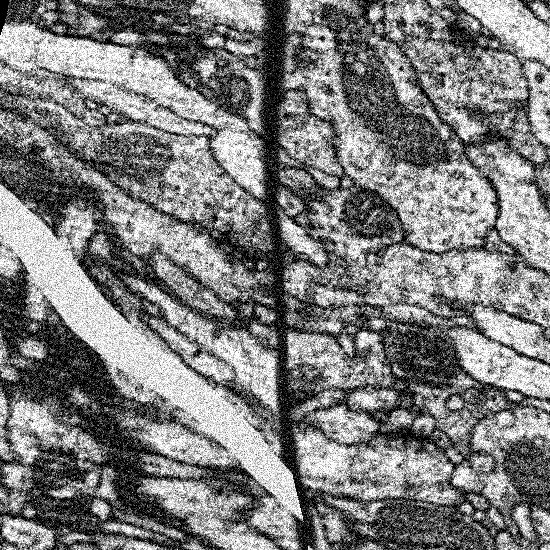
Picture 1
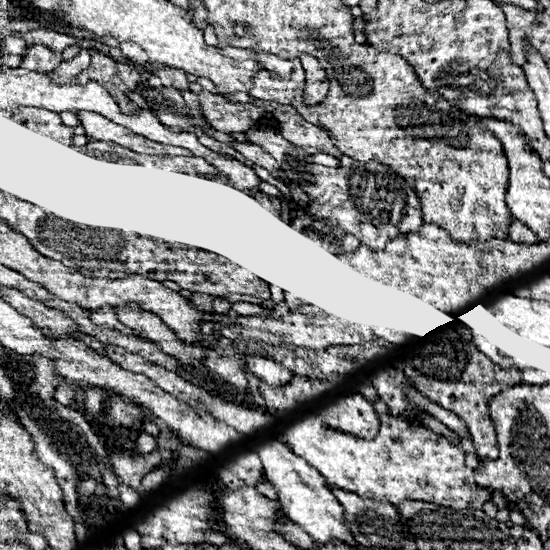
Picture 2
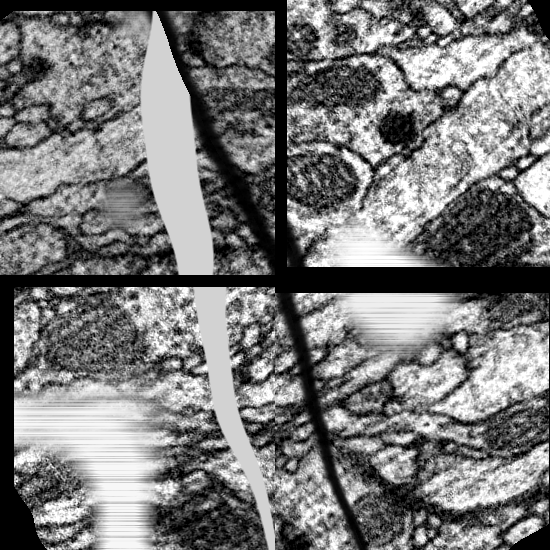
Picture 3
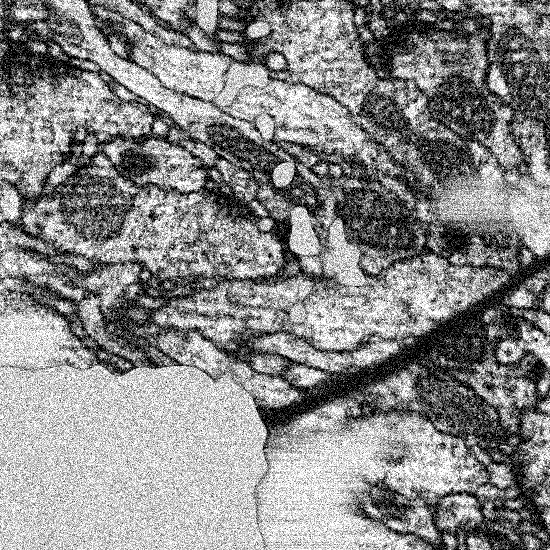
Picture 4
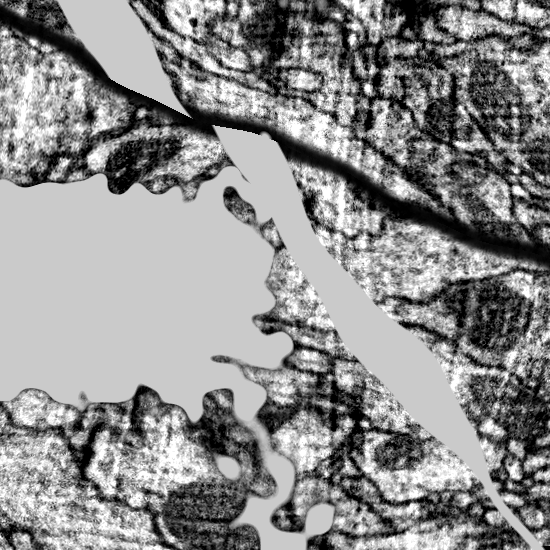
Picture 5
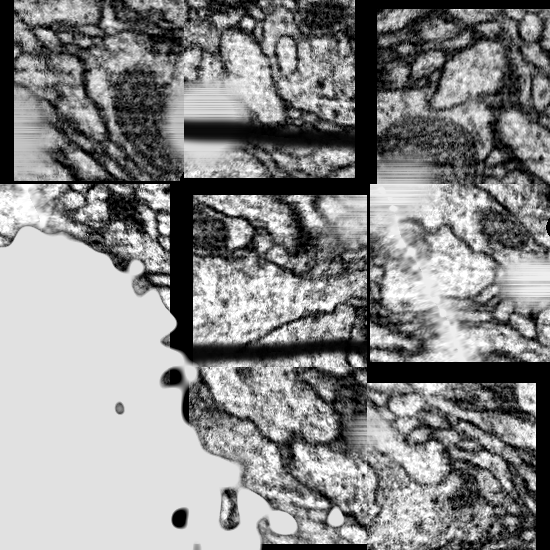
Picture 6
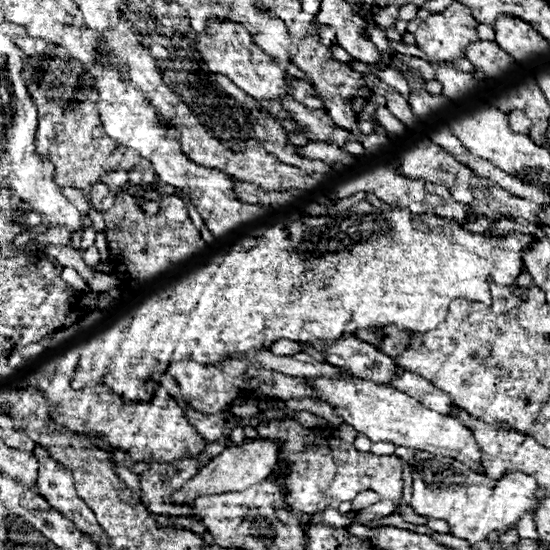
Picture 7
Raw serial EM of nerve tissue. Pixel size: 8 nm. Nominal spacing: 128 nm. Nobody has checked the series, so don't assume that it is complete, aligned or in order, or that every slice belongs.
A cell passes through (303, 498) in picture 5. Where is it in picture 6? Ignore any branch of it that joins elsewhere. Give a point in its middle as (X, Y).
(548, 158)

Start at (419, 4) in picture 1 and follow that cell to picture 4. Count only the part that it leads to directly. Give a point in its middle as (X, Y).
(454, 70)

